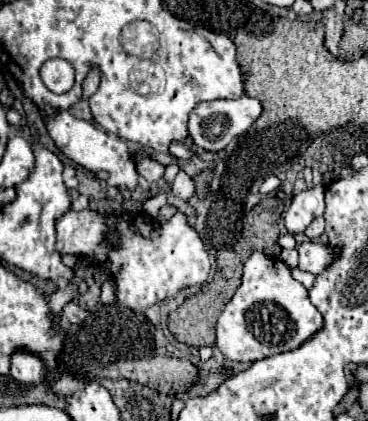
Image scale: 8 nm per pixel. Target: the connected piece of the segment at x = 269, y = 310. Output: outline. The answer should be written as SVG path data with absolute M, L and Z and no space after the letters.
M254 251L244 263L242 285L216 323L216 347L232 361L260 361L302 345L322 327L320 311L310 303L308 289L298 283L282 259Z

